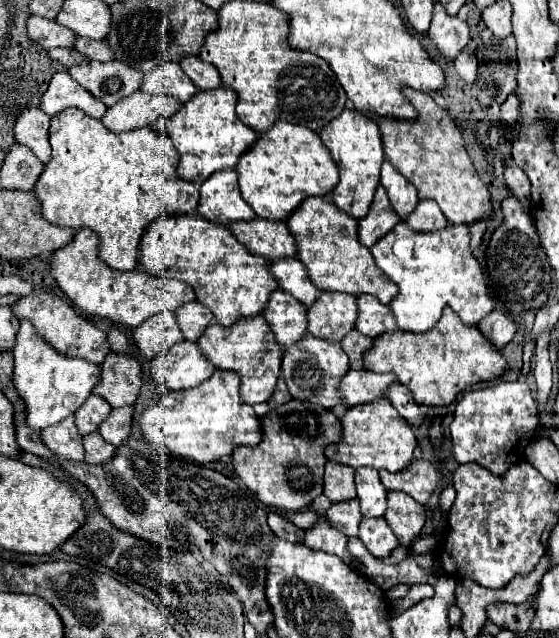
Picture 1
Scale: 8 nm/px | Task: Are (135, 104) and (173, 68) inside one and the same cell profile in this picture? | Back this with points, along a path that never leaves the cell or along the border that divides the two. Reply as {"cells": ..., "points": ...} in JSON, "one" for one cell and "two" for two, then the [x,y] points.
{"cells":"two","points":[[141,90],[145,91],[146,93],[156,95],[164,94],[176,97],[176,99],[180,100],[183,104]]}

